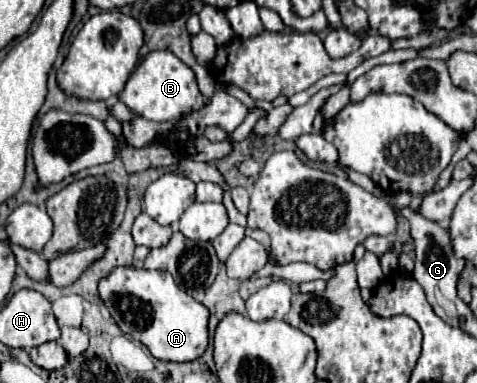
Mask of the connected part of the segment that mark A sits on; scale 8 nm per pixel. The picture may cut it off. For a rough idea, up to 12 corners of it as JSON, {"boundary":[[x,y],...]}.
{"boundary":[[114,268],[98,292],[154,358],[208,348],[208,308],[168,272]]}

